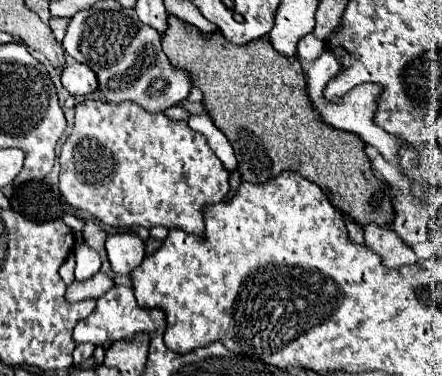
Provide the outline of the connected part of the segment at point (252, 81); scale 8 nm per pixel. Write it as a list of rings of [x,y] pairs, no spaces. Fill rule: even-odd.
[[[169,16],[169,28],[163,36],[163,52],[167,54],[171,66],[177,70],[185,70],[193,86],[197,86],[203,92],[203,106],[207,114],[235,148],[235,158],[239,162],[237,170],[243,182],[263,184],[279,176],[281,172],[291,170],[301,174],[309,182],[321,186],[321,190],[327,194],[331,204],[359,226],[367,226],[367,224],[387,226],[393,222],[395,212],[391,204],[393,198],[391,186],[373,174],[371,162],[365,154],[365,144],[355,134],[331,128],[315,114],[307,96],[307,88],[305,88],[307,82],[299,58],[279,56],[279,52],[271,48],[271,42],[267,38],[253,40],[247,46],[237,46],[225,40],[221,32],[201,34],[195,26],[185,24],[175,16]]]

